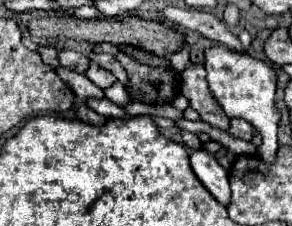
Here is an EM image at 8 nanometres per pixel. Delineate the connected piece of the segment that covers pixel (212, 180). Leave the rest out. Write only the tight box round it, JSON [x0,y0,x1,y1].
[190,149,230,203]

